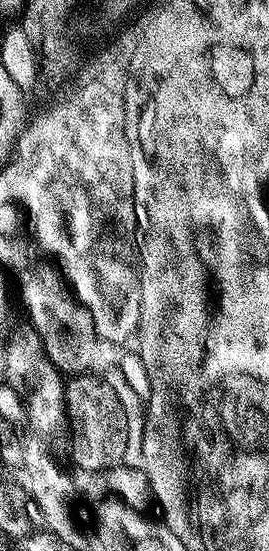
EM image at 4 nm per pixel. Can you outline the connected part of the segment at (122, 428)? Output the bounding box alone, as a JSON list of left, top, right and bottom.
[65,373,132,473]

